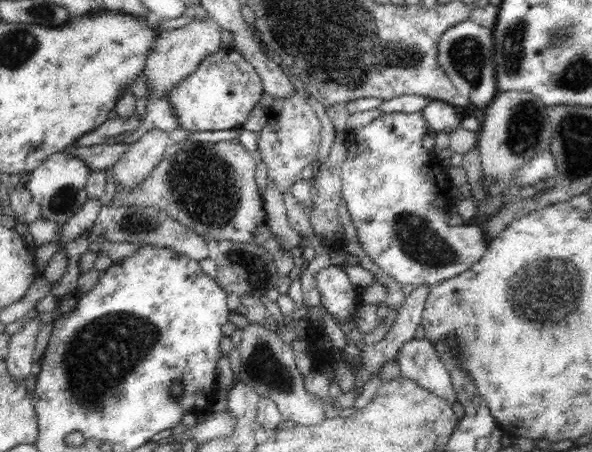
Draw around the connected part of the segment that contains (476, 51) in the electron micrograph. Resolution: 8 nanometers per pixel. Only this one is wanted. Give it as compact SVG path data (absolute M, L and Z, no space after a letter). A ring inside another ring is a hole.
M470 19L448 28L438 43L437 61L440 68L458 92L466 96L476 108L487 108L499 92L494 52L493 29L484 28Z

